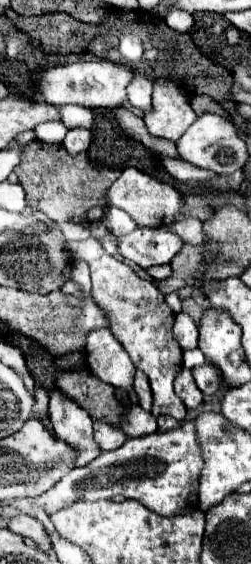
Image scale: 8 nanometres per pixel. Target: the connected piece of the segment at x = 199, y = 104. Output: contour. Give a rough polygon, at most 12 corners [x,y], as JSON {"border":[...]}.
{"border":[[192,95],[190,107],[196,115],[216,113],[226,115],[222,109],[210,95]]}

